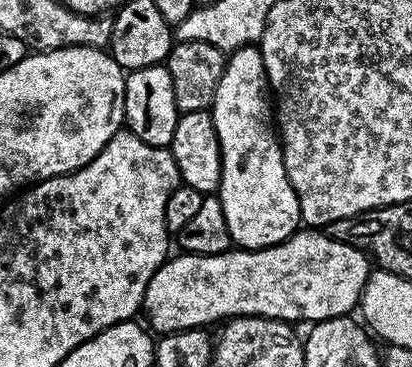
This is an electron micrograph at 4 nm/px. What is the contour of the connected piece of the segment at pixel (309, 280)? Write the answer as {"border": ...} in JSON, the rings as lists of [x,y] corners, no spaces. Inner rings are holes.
{"border":[[[298,229],[290,239],[270,247],[261,247],[258,251],[230,249],[218,255],[174,254],[151,277],[145,294],[143,315],[149,318],[148,326],[161,335],[170,335],[172,331],[205,329],[210,326],[208,323],[220,324],[239,315],[261,315],[265,319],[286,321],[306,319],[306,324],[312,325],[325,319],[348,316],[352,312],[349,310],[352,307],[354,310],[360,304],[370,274],[371,259],[365,251],[343,241],[335,241],[317,229]]]}

